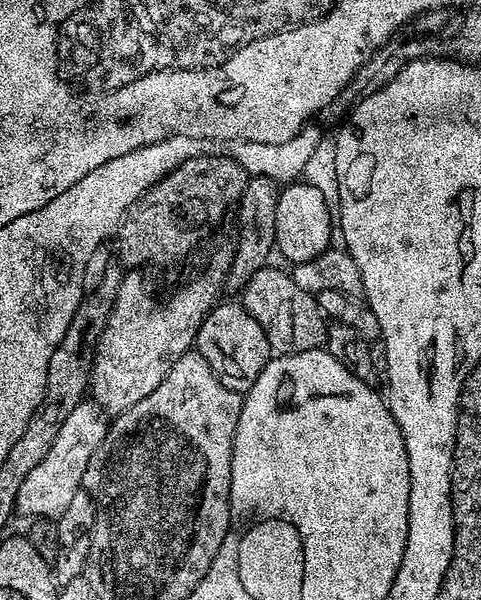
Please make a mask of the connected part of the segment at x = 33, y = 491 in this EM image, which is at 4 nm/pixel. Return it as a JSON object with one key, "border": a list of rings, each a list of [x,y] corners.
{"border":[[[84,400],[72,412],[68,412],[68,420],[60,424],[60,432],[56,432],[56,440],[52,440],[52,448],[48,448],[48,456],[28,472],[24,484],[20,484],[17,513],[27,514],[30,520],[56,520],[72,504],[72,496],[83,489],[82,477],[88,468],[88,460],[92,460],[92,452],[100,448],[108,429],[108,418],[93,401]]]}

